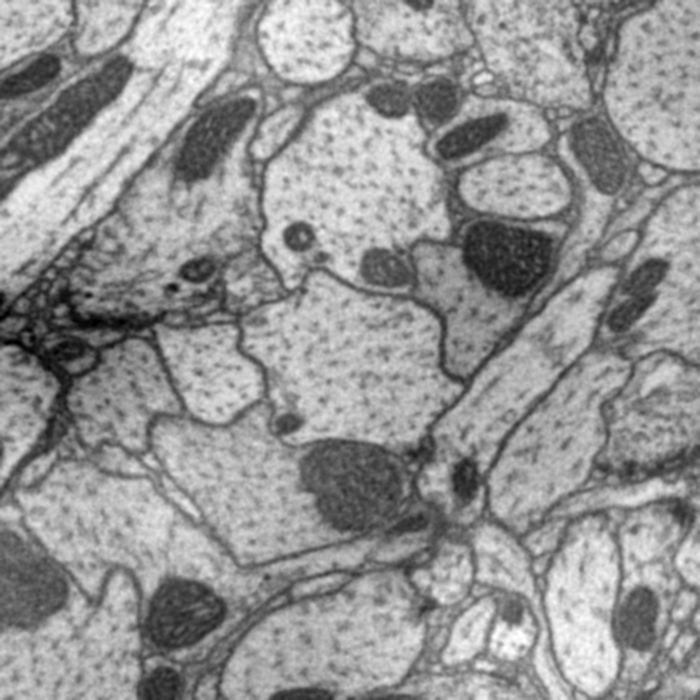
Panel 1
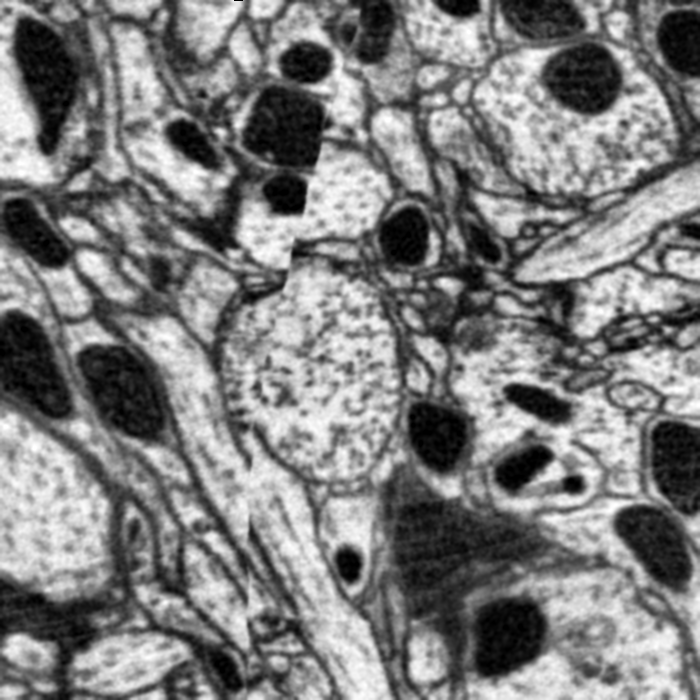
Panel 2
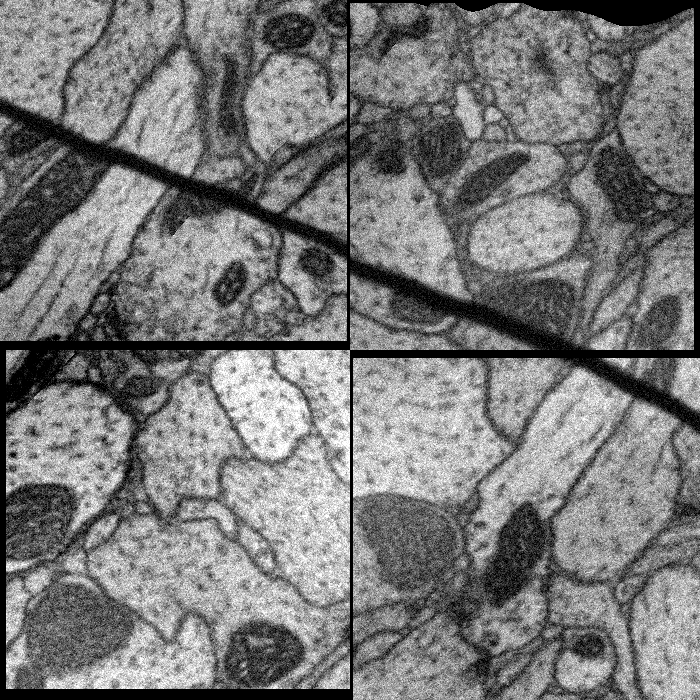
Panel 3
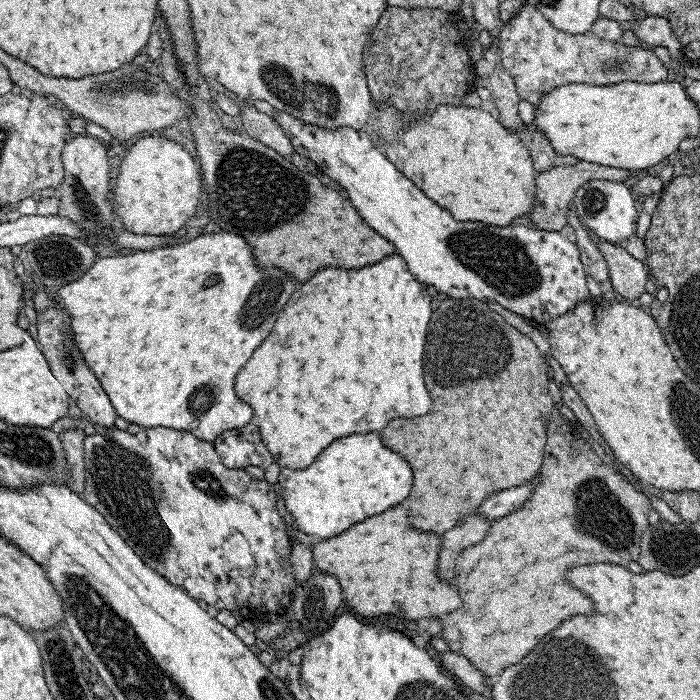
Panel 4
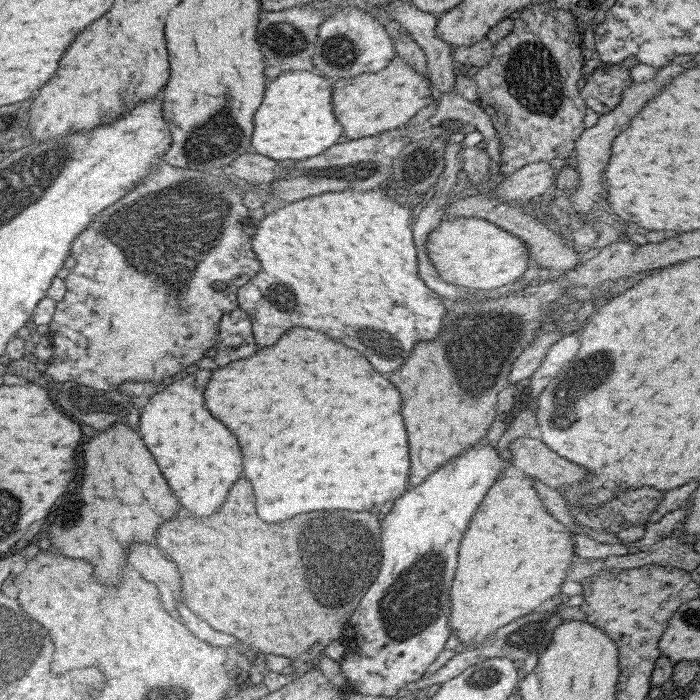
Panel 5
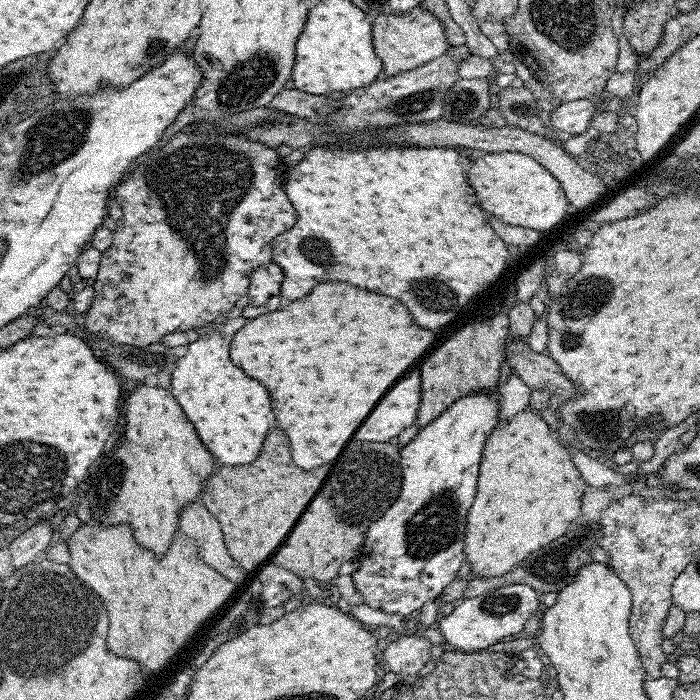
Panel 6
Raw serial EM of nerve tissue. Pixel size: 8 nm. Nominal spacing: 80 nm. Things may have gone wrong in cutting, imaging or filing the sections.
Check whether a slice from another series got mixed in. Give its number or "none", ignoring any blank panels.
2

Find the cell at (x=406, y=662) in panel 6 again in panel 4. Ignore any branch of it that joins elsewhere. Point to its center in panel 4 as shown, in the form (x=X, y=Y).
(x=628, y=277)

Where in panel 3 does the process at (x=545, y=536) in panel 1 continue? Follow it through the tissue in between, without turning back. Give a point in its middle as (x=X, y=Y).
(x=654, y=558)

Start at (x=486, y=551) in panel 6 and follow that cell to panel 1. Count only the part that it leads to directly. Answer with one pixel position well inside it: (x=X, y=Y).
(x=554, y=448)

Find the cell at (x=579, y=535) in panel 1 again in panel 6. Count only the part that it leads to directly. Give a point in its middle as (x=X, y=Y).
(x=586, y=636)

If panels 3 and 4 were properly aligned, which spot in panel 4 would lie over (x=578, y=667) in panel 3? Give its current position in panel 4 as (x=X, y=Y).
(x=610, y=216)

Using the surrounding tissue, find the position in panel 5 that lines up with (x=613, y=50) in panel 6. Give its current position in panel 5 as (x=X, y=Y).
(x=578, y=113)

